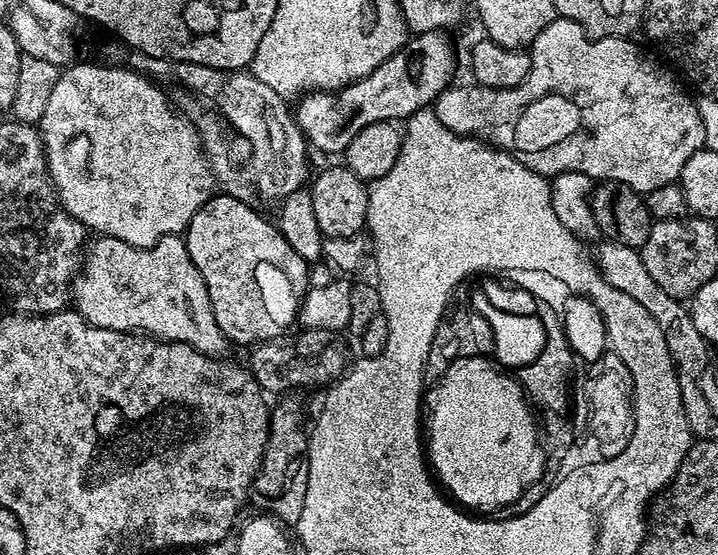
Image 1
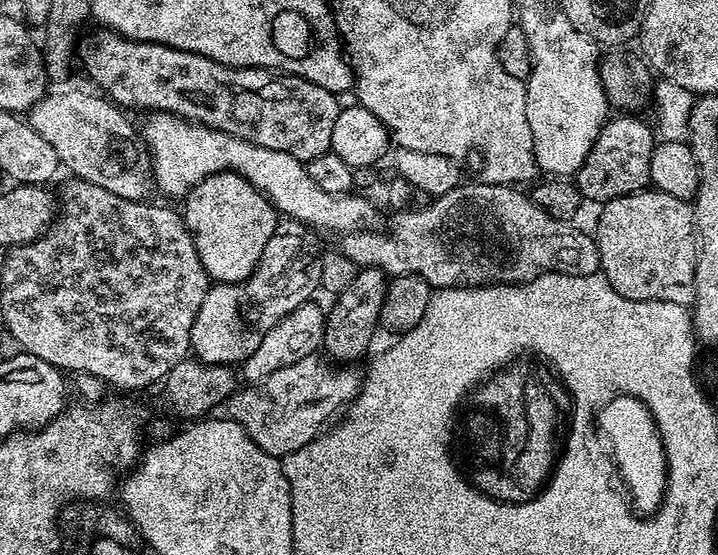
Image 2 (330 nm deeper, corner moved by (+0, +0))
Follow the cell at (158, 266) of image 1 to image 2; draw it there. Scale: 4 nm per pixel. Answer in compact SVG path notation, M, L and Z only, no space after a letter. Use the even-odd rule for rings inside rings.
M319 355L302 358L302 362L294 362L294 366L274 370L274 374L265 380L244 386L248 388L237 387L228 397L227 415L239 422L266 454L283 458L305 448L321 435L325 425L335 421L349 407L350 401L359 393L362 376L355 372L355 367L337 366L320 359Z

